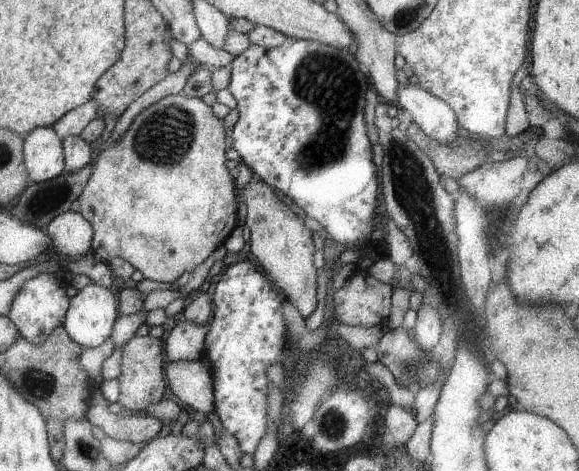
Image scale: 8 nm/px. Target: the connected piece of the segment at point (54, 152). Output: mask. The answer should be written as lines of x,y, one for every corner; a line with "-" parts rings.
36,127
23,140
24,168
30,183
46,182
64,170
61,139
52,127

